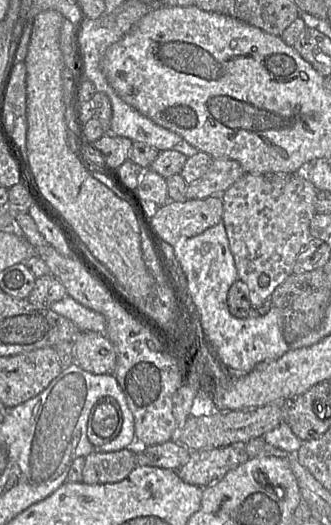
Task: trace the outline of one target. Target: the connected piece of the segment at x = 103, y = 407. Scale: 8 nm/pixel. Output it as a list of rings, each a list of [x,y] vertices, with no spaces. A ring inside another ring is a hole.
[[[111,397],[99,399],[92,407],[87,437],[94,447],[112,441],[120,432],[122,416],[118,403]]]

